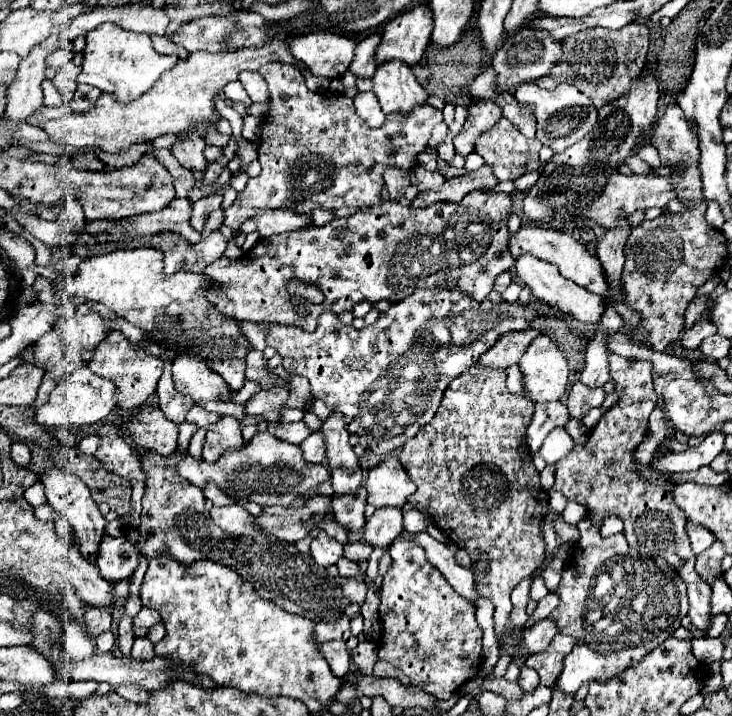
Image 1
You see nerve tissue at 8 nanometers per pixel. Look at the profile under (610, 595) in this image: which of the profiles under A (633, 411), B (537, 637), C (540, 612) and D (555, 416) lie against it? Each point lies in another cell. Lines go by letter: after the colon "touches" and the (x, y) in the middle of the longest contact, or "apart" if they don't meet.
A: touches (679, 574)
B: touches (554, 623)
C: touches (557, 603)
D: apart

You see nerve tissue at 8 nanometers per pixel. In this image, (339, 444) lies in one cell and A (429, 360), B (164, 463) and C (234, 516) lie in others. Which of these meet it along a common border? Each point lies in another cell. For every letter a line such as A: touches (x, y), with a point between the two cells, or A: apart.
A: touches (343, 420)
B: apart
C: apart

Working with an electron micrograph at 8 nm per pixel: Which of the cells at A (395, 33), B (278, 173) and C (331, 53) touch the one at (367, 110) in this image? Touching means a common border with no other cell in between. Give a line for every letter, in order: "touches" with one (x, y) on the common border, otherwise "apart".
A: apart
B: touches (365, 120)
C: apart

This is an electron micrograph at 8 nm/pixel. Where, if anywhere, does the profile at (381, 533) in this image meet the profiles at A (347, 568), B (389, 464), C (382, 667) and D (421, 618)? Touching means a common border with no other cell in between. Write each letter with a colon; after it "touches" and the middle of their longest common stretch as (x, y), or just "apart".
A: apart
B: touches (389, 506)
C: apart
D: touches (394, 540)

